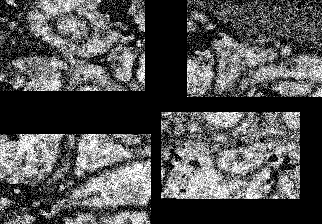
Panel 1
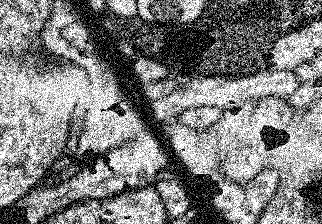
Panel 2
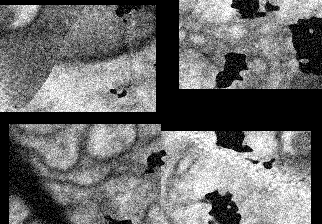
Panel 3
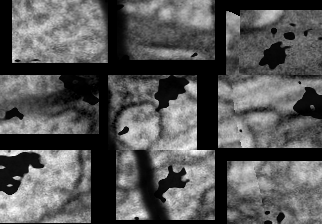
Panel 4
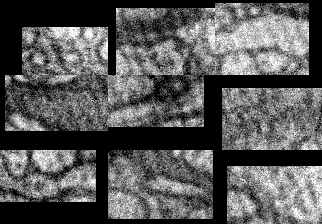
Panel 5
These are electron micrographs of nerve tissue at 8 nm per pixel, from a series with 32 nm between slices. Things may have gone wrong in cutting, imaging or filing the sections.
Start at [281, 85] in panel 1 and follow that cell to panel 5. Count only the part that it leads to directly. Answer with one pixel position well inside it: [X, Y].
[270, 62]

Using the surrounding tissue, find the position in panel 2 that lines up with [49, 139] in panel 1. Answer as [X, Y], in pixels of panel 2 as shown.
[56, 118]

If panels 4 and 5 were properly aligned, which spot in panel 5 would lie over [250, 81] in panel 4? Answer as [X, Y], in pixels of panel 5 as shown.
[256, 20]

